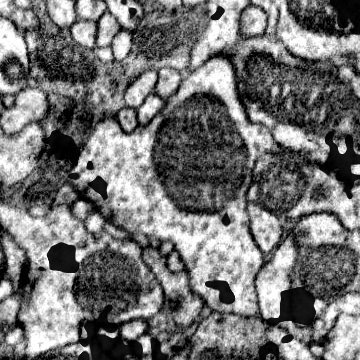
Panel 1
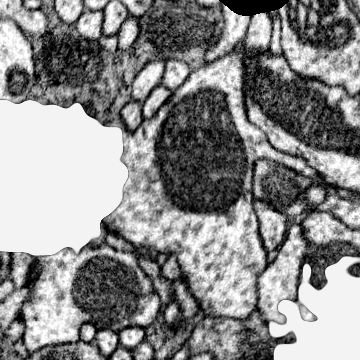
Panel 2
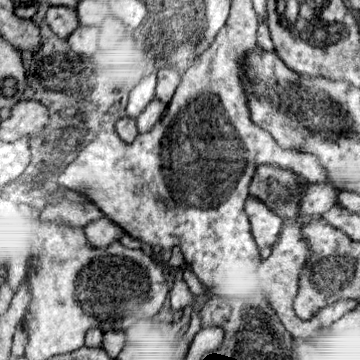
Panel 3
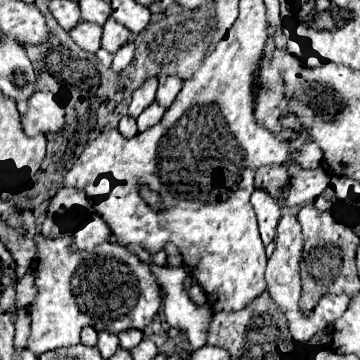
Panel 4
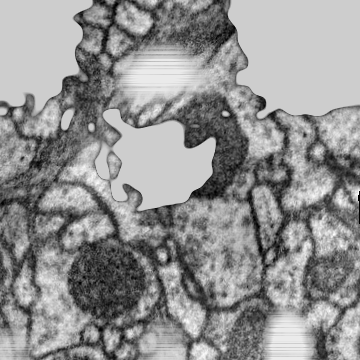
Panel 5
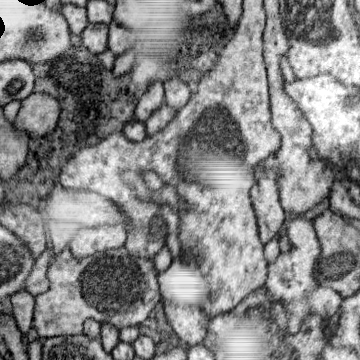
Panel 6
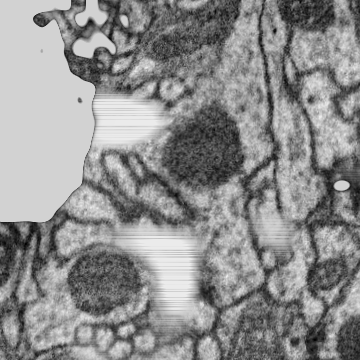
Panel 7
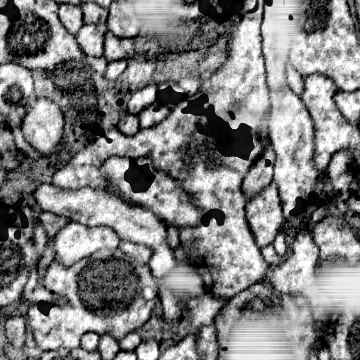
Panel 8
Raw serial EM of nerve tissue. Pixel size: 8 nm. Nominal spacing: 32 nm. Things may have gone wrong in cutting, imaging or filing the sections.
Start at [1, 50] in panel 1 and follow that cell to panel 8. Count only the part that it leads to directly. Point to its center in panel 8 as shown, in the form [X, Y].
[13, 83]

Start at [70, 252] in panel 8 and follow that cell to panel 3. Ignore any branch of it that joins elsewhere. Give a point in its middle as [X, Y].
[103, 232]

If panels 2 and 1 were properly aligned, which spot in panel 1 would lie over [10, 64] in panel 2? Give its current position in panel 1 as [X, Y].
[6, 59]

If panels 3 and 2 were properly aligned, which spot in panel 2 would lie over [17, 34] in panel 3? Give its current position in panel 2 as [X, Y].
[28, 23]

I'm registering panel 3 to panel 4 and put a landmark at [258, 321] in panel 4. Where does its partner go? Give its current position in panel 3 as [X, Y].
[251, 306]

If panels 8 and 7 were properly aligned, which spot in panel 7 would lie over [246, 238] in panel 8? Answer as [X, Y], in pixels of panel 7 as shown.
[245, 239]

